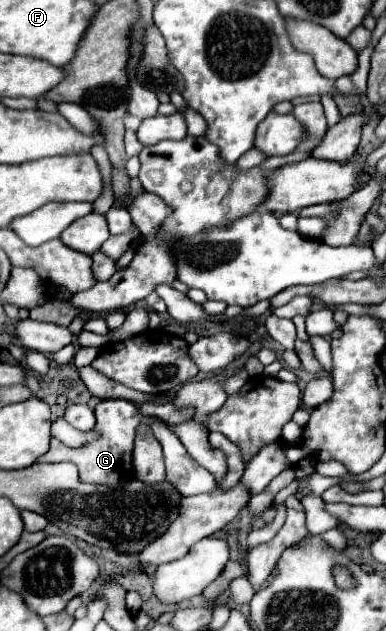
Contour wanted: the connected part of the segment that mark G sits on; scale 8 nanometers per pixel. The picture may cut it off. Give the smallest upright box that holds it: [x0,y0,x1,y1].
[37,401,155,487]

